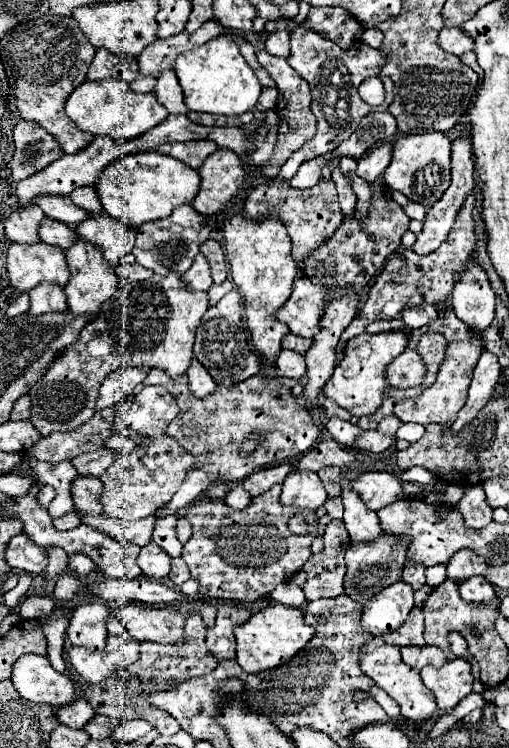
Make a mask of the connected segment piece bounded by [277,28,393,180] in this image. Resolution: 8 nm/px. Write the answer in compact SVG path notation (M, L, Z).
M295 28L291 32L291 56L289 56L289 64L311 86L311 92L313 92L311 110L317 116L317 134L315 134L313 140L309 140L301 150L297 150L281 166L281 172L277 176L279 180L291 180L295 176L295 172L299 170L301 162L311 160L311 158L315 158L319 154L335 150L343 140L347 140L353 134L353 130L361 122L361 116L365 116L367 112L375 112L375 110L387 110L389 104L393 102L393 82L389 78L383 78L383 84L385 84L385 102L381 106L369 106L369 104L365 104L359 98L359 94L357 94L359 84L365 78L369 78L369 76L377 76L379 70L381 70L381 66L383 66L383 54L379 50L367 46L361 40L357 40L351 48L343 50L343 48L335 46L333 40L327 40L319 32L305 30L305 28Z

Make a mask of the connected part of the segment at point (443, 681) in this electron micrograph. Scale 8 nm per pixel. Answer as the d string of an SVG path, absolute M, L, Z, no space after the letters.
M463 658L445 662L441 668L423 668L423 684L435 694L437 706L445 712L455 708L467 694L473 692L473 674L471 664Z

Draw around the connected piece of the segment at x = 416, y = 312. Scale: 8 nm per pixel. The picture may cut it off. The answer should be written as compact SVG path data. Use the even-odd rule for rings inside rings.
M413 306L407 308L407 312L403 312L403 322L407 324L407 328L417 330L421 326L427 326L429 322L433 322L437 318L437 308L435 306Z

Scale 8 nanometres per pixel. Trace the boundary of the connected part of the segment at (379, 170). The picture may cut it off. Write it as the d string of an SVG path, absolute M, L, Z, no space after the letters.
M383 144L359 160L357 176L367 180L369 184L373 184L385 172L389 162L391 162L391 144Z

